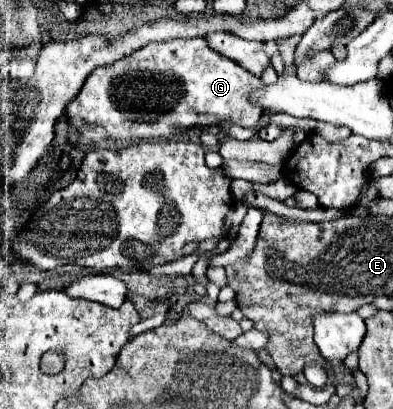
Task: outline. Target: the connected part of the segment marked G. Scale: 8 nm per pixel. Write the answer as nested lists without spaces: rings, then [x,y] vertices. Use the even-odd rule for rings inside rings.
[[[203,37],[193,39],[169,39],[161,43],[149,43],[137,53],[123,57],[111,65],[99,67],[89,73],[75,101],[67,103],[65,115],[69,119],[83,119],[91,129],[75,129],[79,143],[87,147],[99,147],[107,141],[133,141],[133,139],[169,139],[183,135],[195,127],[215,125],[217,121],[229,119],[239,127],[255,127],[263,109],[251,99],[255,89],[261,89],[261,79],[251,75],[247,69],[231,61],[229,57],[213,51]]]

